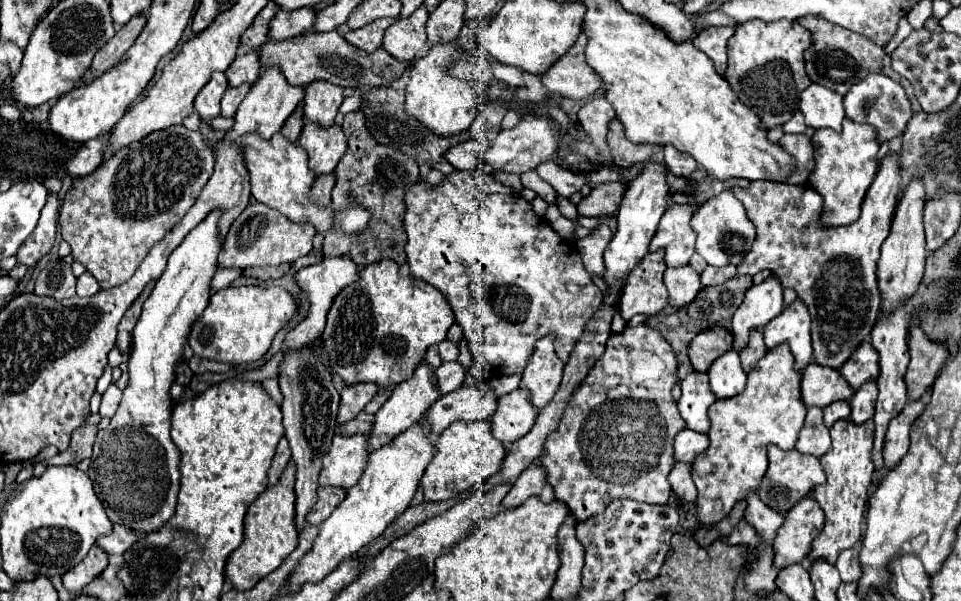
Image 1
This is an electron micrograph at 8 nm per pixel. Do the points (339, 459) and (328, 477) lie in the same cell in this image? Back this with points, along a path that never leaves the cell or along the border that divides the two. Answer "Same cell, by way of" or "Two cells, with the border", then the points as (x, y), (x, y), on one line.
Same cell, by way of (337, 468)

